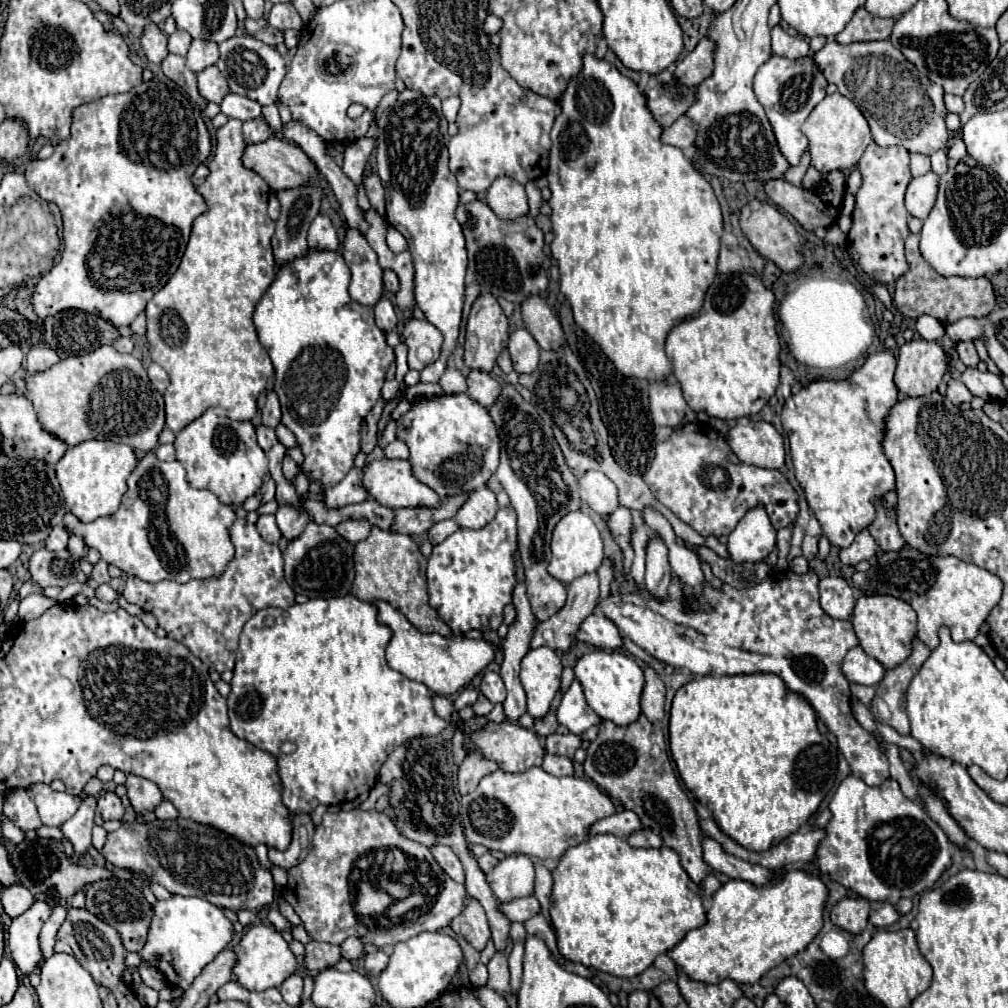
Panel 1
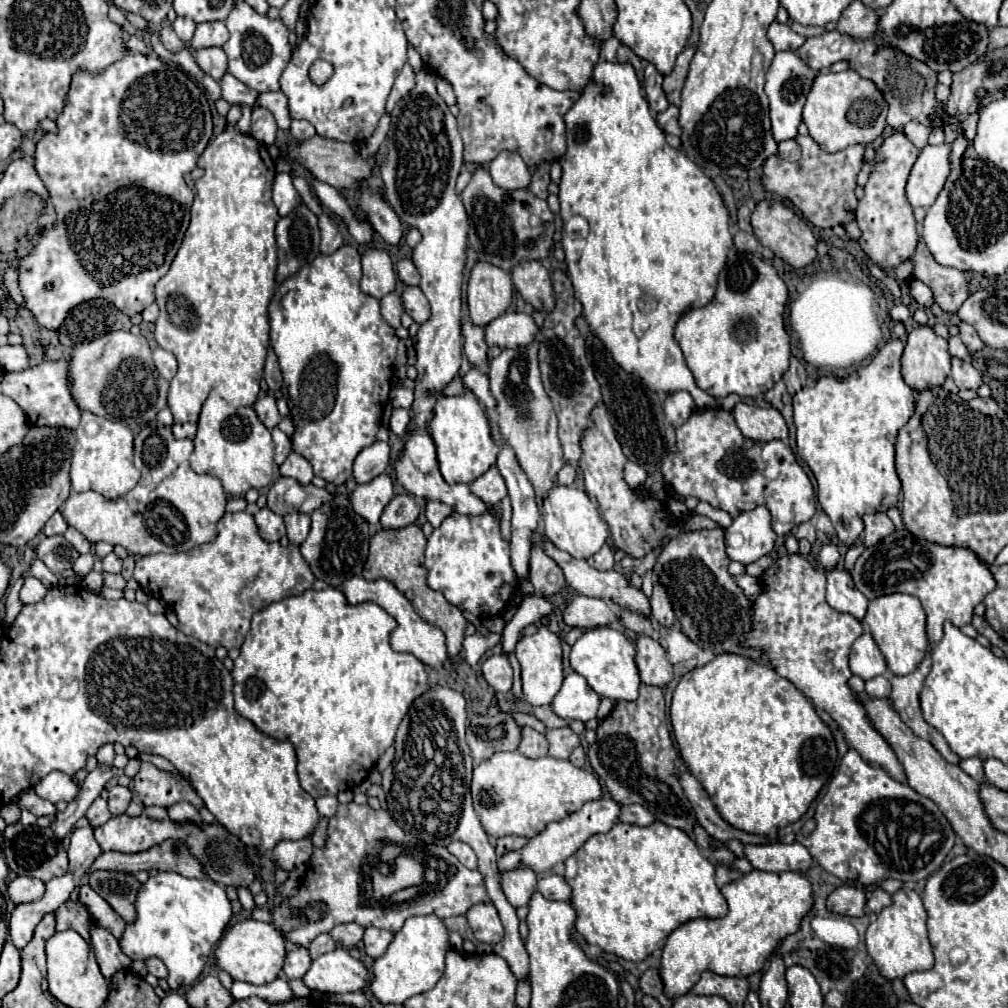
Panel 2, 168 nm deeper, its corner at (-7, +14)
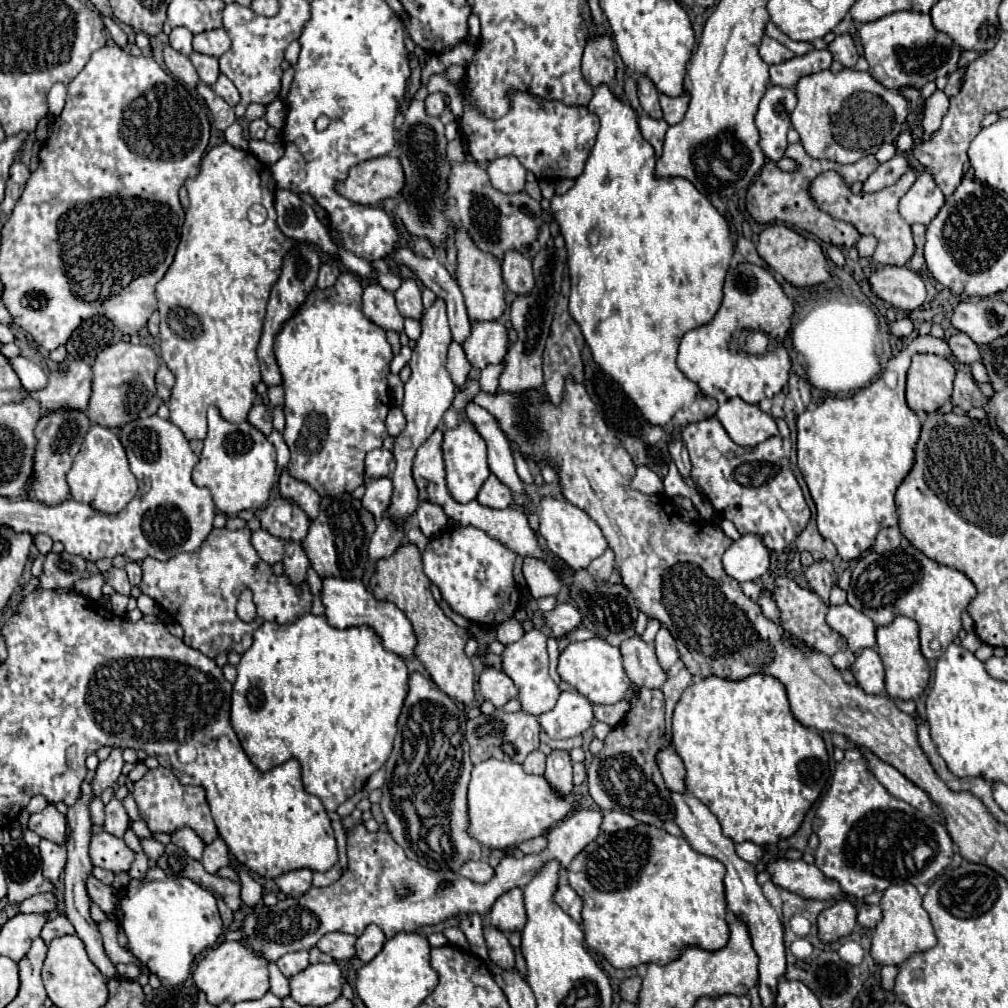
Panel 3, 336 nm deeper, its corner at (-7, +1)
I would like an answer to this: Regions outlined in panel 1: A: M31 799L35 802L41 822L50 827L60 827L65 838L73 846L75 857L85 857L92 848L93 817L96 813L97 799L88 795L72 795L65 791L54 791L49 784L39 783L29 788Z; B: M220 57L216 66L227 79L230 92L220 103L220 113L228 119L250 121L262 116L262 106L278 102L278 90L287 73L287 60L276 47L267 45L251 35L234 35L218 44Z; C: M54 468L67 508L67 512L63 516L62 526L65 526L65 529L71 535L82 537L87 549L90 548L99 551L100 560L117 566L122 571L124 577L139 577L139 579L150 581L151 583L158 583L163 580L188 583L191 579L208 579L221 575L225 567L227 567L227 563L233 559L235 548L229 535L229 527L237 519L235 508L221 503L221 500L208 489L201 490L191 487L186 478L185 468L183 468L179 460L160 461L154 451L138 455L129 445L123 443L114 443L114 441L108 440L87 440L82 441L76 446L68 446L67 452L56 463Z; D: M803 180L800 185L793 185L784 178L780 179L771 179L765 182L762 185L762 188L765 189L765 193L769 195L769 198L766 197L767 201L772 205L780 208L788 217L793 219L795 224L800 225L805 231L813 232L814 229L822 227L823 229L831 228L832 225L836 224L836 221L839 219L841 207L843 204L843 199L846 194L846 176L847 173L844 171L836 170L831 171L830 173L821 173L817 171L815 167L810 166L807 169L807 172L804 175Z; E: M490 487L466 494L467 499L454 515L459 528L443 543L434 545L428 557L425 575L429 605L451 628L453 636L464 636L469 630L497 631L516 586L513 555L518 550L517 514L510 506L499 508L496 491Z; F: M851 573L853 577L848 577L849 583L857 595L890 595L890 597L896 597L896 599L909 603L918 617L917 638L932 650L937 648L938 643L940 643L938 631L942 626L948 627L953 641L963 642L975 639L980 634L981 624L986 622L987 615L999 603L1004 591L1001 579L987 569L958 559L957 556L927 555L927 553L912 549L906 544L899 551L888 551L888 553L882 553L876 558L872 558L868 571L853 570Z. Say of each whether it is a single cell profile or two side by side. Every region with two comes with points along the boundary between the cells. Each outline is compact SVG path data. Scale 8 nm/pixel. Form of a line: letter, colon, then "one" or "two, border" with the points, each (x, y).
A: two, border (85, 795), (73, 814), (59, 826)
B: two, border (230, 92), (242, 94), (262, 105)
C: two, border (139, 455), (126, 478), (127, 489), (114, 512), (84, 522), (67, 511)
D: one
E: two, border (499, 508), (492, 519), (478, 529), (465, 526), (459, 527)
F: one

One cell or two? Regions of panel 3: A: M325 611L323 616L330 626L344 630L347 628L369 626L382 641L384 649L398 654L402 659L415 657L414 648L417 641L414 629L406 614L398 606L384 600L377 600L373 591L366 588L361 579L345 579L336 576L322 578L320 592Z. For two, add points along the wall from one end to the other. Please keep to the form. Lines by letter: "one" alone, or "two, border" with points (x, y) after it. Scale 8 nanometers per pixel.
A: one

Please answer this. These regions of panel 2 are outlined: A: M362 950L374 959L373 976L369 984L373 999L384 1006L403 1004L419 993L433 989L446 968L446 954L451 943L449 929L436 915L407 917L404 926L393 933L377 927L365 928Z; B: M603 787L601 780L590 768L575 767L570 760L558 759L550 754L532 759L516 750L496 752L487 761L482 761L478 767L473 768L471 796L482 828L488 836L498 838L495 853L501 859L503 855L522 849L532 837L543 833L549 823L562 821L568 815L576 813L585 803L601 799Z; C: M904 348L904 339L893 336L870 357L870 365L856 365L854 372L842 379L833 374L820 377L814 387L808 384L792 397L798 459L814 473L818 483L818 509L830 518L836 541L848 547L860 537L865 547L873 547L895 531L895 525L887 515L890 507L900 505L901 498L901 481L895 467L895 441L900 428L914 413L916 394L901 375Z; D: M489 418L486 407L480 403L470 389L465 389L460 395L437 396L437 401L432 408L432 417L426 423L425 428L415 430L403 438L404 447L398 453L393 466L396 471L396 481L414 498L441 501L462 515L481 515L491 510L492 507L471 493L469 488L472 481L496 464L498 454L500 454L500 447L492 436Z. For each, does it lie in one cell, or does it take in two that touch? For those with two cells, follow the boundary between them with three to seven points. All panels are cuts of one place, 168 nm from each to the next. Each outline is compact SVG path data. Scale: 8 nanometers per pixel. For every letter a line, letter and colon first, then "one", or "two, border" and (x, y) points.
A: two, border (395, 934), (385, 951), (374, 960)
B: two, border (498, 838), (504, 835), (515, 834), (529, 839)
C: two, border (886, 512), (875, 511), (865, 513), (862, 516), (863, 529), (860, 534), (861, 536)
D: two, border (426, 427), (435, 448), (435, 457), (441, 476), (450, 484), (455, 482), (468, 484)

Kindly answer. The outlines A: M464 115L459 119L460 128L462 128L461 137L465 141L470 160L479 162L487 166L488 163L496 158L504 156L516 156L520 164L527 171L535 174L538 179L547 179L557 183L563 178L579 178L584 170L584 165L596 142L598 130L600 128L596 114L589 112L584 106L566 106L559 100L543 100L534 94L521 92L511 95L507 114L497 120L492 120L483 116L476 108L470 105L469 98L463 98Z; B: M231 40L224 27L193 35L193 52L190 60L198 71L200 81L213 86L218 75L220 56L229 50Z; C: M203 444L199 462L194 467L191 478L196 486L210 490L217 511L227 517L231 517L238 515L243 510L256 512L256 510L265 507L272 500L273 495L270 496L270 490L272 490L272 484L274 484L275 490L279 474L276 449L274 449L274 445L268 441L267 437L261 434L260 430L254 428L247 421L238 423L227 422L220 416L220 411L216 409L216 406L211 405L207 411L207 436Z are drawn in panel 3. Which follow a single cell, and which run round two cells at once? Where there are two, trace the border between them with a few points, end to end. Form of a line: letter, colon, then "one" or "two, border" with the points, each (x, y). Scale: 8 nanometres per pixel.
A: one
B: two, border (193, 52), (199, 51), (207, 55), (213, 55), (218, 59)
C: one

